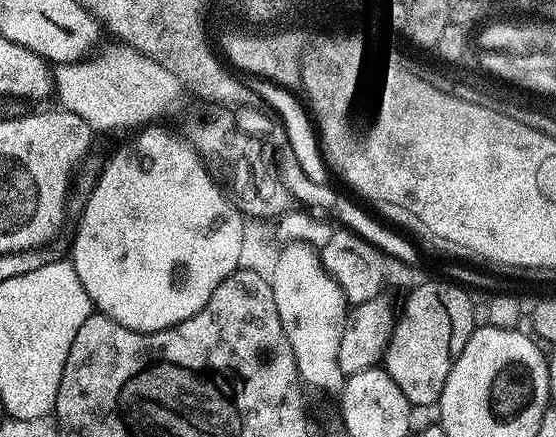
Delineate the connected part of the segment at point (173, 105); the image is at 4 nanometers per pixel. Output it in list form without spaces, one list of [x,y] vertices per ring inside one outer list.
[[[127,46],[117,48],[115,56],[105,56],[99,60],[87,58],[76,64],[63,64],[52,73],[55,96],[61,99],[60,107],[71,114],[79,114],[79,118],[83,118],[83,122],[87,122],[87,126],[97,134],[125,128],[133,130],[160,121],[157,120],[159,118],[179,115],[185,108],[187,93],[175,74],[139,51]]]

